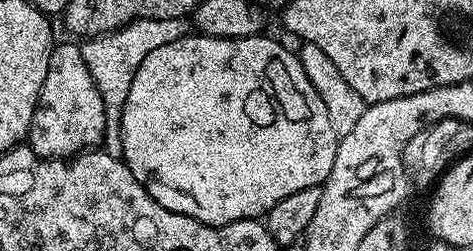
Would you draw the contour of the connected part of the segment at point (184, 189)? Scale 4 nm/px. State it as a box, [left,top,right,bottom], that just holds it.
[121,33,340,227]

